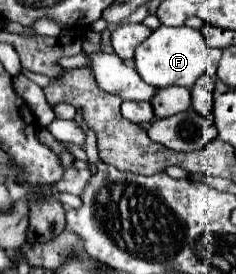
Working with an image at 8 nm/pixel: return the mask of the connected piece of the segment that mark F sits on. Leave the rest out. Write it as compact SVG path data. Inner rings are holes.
M159 26L135 50L135 68L139 70L139 76L155 88L163 88L163 86L193 88L193 84L207 70L209 64L211 60L207 56L205 38L201 36L199 30L189 26L177 26L177 28Z

